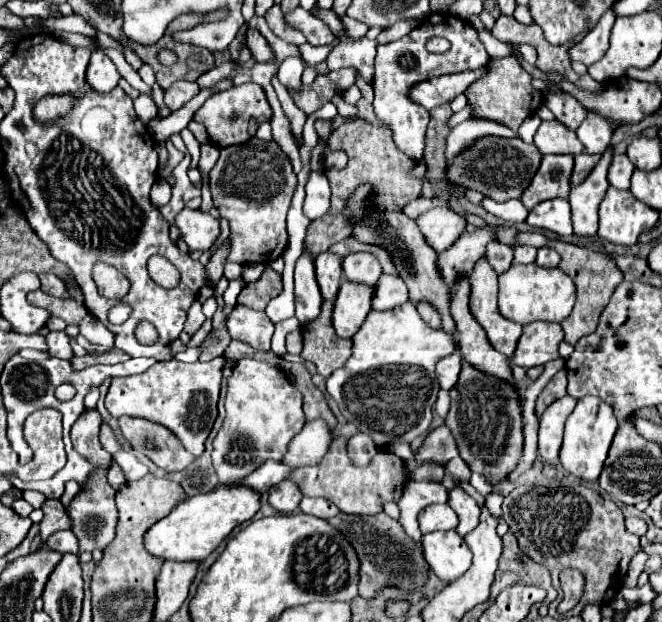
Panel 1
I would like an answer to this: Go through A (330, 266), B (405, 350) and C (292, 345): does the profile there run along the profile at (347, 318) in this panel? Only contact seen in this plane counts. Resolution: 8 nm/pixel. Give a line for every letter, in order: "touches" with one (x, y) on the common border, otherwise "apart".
A: touches (338, 290)
B: touches (362, 324)
C: apart

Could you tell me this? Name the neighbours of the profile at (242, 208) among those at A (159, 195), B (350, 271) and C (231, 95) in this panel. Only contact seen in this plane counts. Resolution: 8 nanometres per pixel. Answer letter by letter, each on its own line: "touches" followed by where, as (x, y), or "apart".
A: apart
B: apart
C: touches (237, 144)

